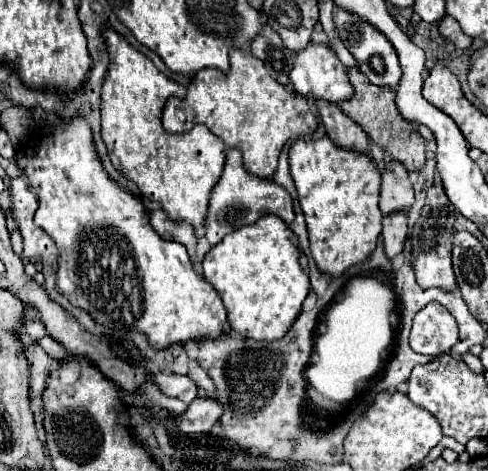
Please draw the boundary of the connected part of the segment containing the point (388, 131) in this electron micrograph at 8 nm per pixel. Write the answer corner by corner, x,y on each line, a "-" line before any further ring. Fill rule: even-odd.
352,67
348,71
348,77
350,77
350,83
354,87
354,95
348,99
348,101
342,101
340,103
340,109
352,117
370,137
374,143
378,143
384,151
388,151
394,159
402,161
406,165
408,171
414,171
414,169
420,169
426,161
426,155
424,155
424,139
422,135
416,131
414,123
406,121
400,111
396,109
396,103
394,103
394,91
390,87
378,87
378,85
372,85
368,81
366,75
360,73
358,67

